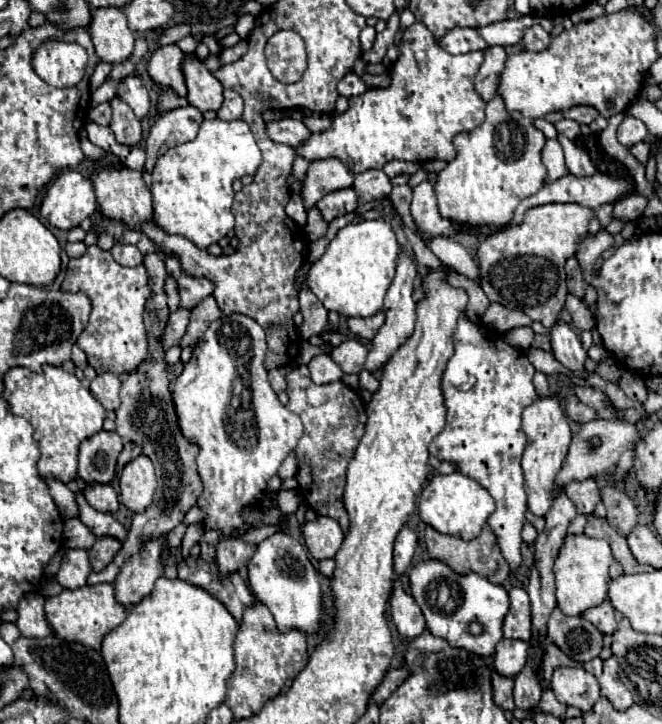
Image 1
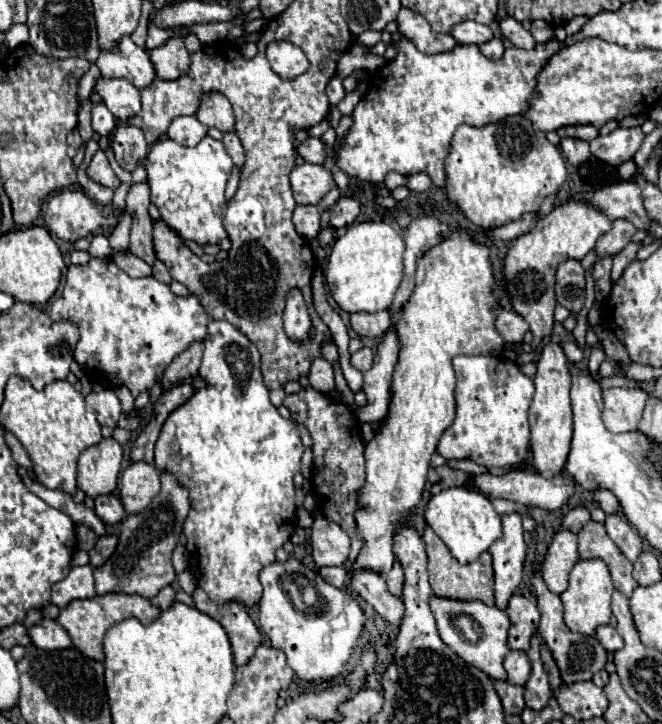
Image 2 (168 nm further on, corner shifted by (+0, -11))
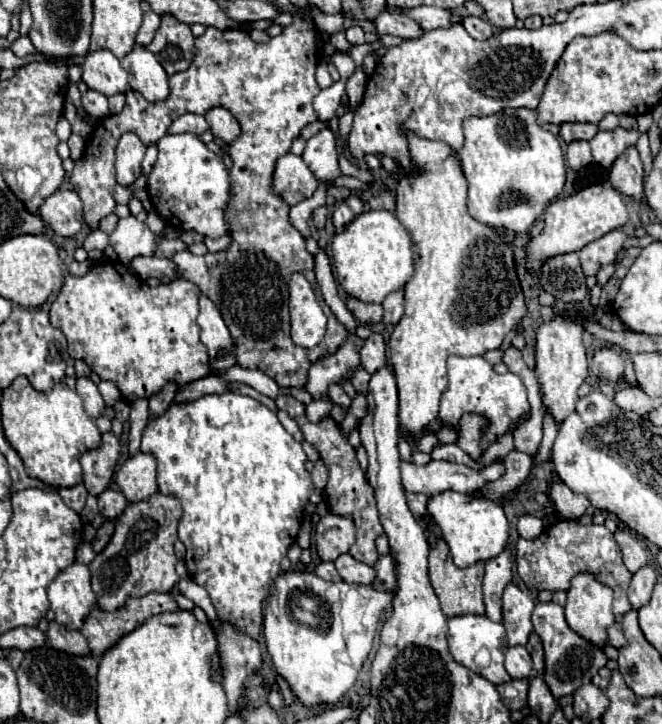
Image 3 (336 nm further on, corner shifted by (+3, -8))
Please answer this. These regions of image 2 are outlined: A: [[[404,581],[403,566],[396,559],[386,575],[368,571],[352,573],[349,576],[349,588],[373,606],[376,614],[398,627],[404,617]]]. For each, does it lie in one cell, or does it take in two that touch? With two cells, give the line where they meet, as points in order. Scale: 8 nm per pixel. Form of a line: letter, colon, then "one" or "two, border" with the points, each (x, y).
A: two, border (384, 575), (387, 589), (392, 594), (401, 597)

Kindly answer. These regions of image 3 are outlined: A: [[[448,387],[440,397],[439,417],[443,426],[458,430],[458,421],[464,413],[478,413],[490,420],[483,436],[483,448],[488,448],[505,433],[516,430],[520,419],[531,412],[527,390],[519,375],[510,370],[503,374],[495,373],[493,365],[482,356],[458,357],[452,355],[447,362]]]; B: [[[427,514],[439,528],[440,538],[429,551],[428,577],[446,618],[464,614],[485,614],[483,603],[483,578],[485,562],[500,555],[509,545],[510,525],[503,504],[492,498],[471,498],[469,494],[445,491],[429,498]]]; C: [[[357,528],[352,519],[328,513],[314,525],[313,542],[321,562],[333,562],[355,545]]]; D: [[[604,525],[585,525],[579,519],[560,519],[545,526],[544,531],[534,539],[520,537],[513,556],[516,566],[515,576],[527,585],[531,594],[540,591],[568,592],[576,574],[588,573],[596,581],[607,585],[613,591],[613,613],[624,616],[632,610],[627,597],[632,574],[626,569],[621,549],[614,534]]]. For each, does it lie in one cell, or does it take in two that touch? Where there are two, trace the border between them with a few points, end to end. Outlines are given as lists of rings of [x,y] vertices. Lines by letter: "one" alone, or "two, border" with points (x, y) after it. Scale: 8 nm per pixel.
A: one
B: two, border (441, 537), (448, 547), (451, 559), (461, 568), (466, 568), (477, 560), (484, 562)
C: one
D: one

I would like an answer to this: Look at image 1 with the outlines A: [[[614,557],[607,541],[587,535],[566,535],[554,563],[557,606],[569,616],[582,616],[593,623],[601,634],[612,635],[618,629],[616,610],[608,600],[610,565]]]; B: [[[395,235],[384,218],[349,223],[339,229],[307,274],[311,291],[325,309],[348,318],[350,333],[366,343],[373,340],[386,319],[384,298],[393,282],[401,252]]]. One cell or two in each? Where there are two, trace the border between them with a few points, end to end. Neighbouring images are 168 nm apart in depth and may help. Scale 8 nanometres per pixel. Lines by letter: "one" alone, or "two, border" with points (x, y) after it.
A: two, border (607, 599), (587, 608), (582, 615)
B: two, border (383, 310), (378, 310), (368, 316), (351, 316), (348, 318)

